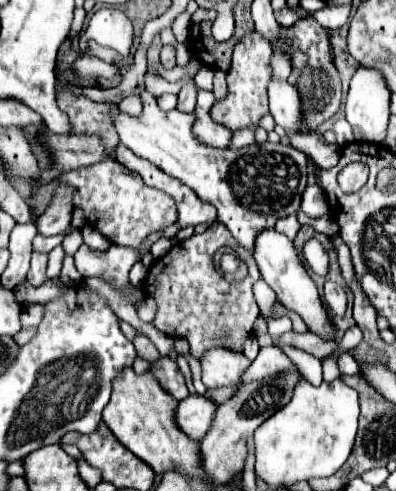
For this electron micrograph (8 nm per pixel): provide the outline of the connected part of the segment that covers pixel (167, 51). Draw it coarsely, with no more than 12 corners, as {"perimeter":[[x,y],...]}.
{"perimeter":[[163,46],[160,62],[167,70],[176,66],[173,46]]}

